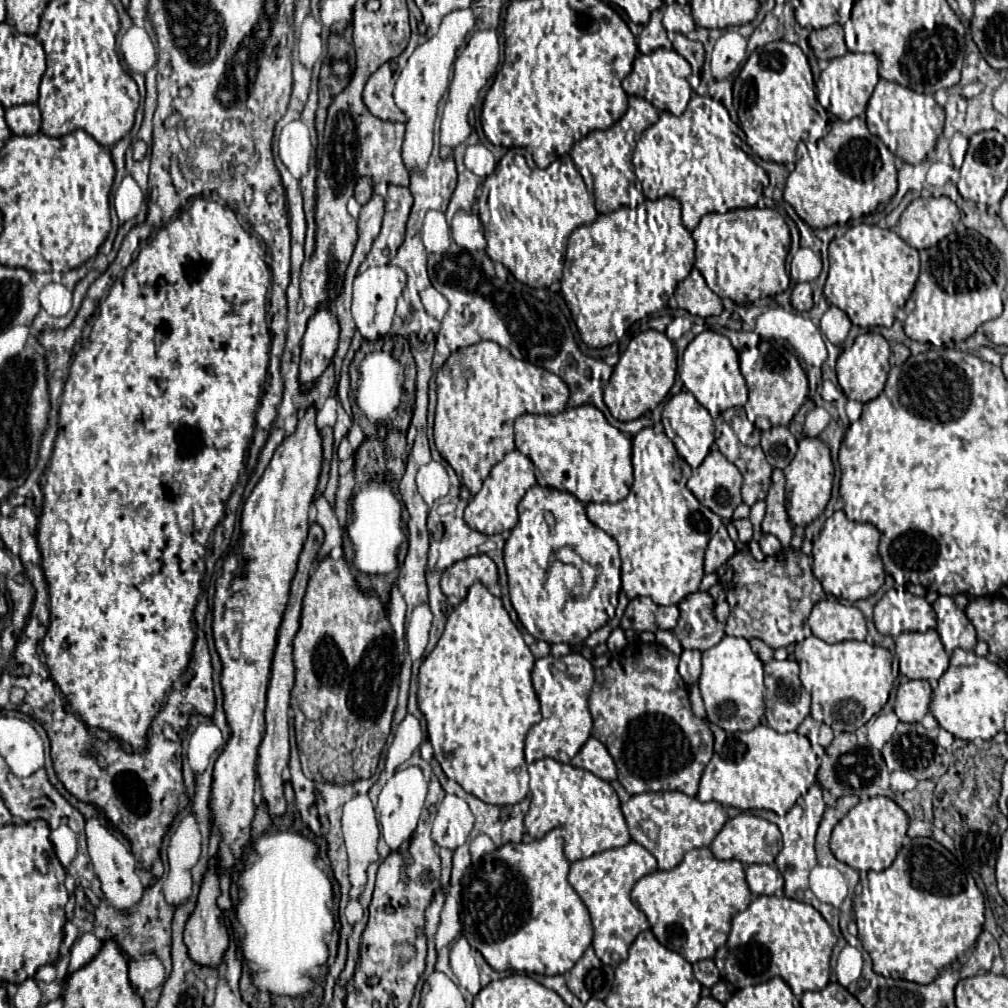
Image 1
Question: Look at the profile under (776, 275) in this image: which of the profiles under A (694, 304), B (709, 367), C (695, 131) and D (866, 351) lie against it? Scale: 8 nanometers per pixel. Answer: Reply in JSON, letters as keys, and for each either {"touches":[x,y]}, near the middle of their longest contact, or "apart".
{"A":{"touches":[704,279]},"B":"apart","C":{"touches":[722,212]},"D":"apart"}

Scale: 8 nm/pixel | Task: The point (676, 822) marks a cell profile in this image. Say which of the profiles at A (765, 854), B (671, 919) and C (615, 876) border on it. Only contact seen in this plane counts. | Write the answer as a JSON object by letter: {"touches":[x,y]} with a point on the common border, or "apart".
{"A":{"touches":[718,832]},"B":{"touches":[682,858]},"C":{"touches":[647,850]}}

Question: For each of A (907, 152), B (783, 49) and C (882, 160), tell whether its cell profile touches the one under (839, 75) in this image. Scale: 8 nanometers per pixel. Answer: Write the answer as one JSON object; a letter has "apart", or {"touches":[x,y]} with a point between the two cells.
{"A":{"touches":[869,97]},"B":{"touches":[819,102]},"C":{"touches":[849,119]}}

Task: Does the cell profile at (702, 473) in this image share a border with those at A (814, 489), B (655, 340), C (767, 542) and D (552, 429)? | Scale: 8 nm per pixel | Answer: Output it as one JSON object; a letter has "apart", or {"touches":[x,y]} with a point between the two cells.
{"A":"apart","B":"apart","C":"apart","D":"apart"}

